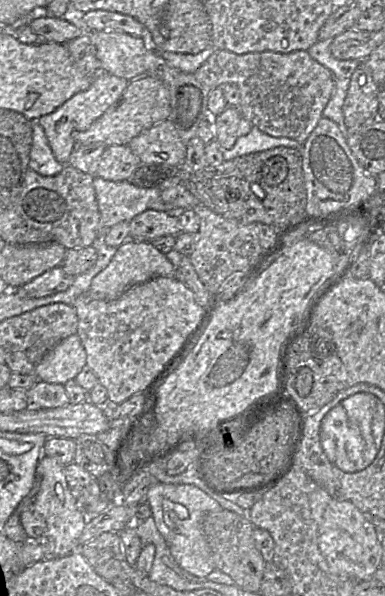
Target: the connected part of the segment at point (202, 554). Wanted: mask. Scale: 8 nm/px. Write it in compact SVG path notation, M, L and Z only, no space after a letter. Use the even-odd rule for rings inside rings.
M157 483L148 491L147 502L152 509L156 527L164 537L177 564L194 576L206 578L216 568L203 532L203 520L208 513L223 509L221 505L201 489L190 484Z

